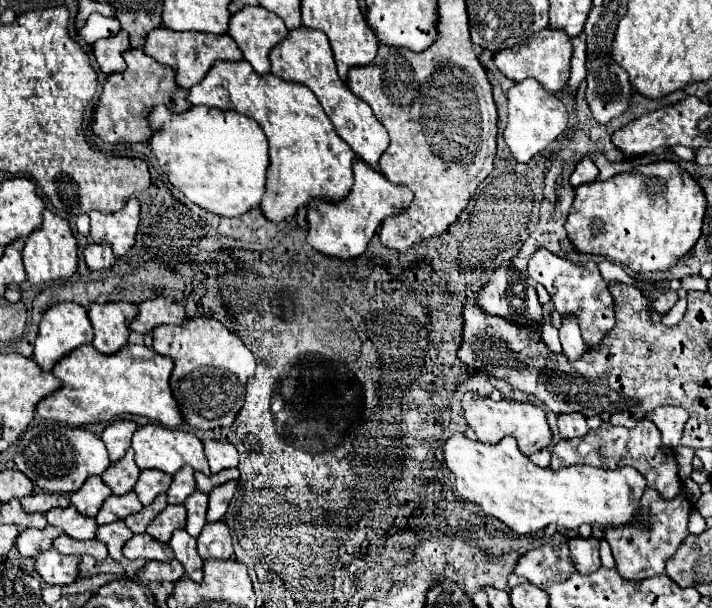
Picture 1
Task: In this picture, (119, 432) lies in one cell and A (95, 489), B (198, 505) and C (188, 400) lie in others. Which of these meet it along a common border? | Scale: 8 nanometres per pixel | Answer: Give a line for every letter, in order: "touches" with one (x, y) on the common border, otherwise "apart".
A: apart
B: apart
C: apart

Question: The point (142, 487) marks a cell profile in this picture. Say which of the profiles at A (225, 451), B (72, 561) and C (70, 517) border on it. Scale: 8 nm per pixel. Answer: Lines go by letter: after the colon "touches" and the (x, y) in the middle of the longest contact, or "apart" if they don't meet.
A: apart
B: apart
C: apart

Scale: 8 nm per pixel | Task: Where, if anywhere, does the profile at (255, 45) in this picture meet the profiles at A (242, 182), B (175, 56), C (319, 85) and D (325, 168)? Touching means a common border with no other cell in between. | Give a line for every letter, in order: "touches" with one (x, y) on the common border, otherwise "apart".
A: apart
B: touches (237, 45)
C: touches (274, 48)
D: touches (255, 70)

